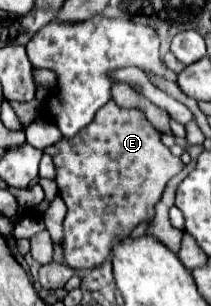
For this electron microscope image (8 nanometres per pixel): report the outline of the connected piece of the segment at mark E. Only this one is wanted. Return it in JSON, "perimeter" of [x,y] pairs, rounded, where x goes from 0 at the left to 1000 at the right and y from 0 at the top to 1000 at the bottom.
{"perimeter":[[[540,333],[483,346],[445,392],[398,425],[379,425],[360,451],[294,451],[209,497],[256,523],[265,601],[303,667],[322,673],[303,719],[303,843],[313,863],[360,882],[474,869],[521,837],[531,804],[569,778],[597,778],[654,732],[720,719],[730,673],[758,654],[787,595],[872,549],[863,523],[815,510],[815,497],[758,464],[758,431],[701,405],[673,359],[588,359]]]}

